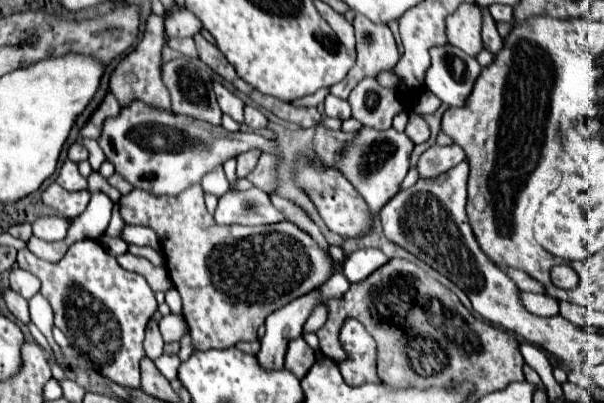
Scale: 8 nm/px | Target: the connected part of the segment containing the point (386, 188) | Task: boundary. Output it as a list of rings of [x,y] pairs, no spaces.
[[[362,127],[344,147],[336,153],[336,167],[350,179],[354,189],[366,201],[370,215],[376,217],[380,209],[400,191],[400,185],[410,169],[410,139],[396,129],[378,131],[372,127]]]

